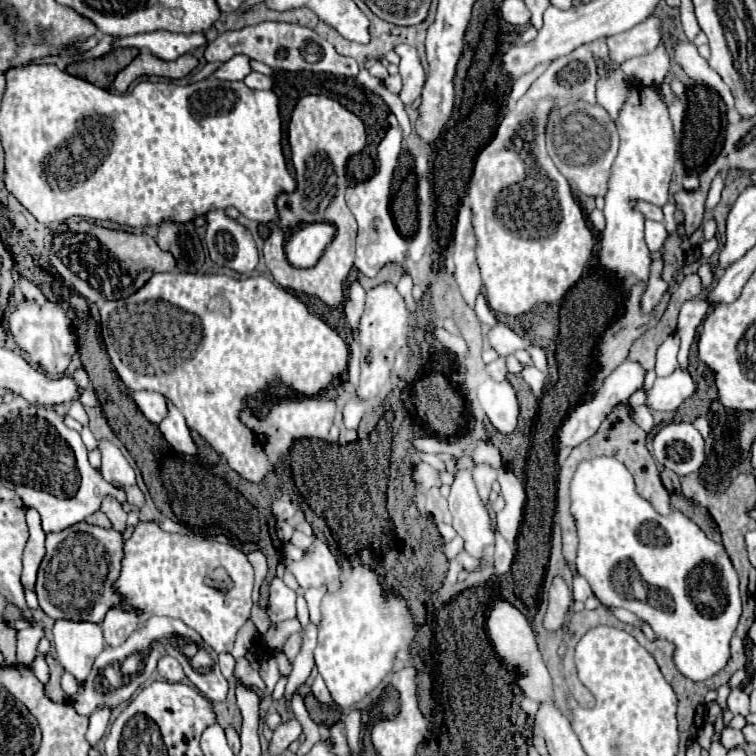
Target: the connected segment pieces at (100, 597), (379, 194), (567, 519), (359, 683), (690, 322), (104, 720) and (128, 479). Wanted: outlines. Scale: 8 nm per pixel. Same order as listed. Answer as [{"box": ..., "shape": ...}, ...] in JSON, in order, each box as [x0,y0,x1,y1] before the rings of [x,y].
[{"box":[36,522,122,622],"shape":[[[78,522],[62,532],[46,534],[46,556],[38,570],[36,594],[40,608],[54,620],[88,620],[102,622],[110,606],[118,604],[112,582],[118,578],[122,560],[122,534]]]},{"box":[346,128,406,278],"shape":[[[390,128],[384,138],[378,144],[378,170],[372,178],[358,182],[354,186],[346,188],[346,202],[352,210],[356,222],[358,222],[358,240],[356,240],[356,268],[366,274],[368,278],[374,278],[376,272],[386,262],[402,262],[406,254],[406,242],[400,236],[392,212],[390,212],[390,186],[392,186],[392,172],[398,162],[398,154],[402,150],[402,130]]]},{"box":[556,404,670,562],"shape":[[[618,404],[612,408],[612,412],[606,416],[606,420],[602,422],[602,426],[598,428],[598,432],[582,442],[580,446],[576,446],[570,456],[566,458],[566,462],[562,464],[562,470],[560,470],[560,476],[558,476],[558,498],[556,498],[556,510],[558,510],[558,524],[562,528],[562,544],[564,544],[564,558],[566,562],[572,562],[576,558],[576,546],[578,546],[578,534],[576,534],[576,524],[574,524],[574,516],[570,516],[570,480],[578,468],[578,464],[590,456],[612,456],[620,462],[624,462],[624,466],[628,470],[632,470],[632,476],[634,476],[634,482],[636,482],[636,488],[638,488],[638,494],[644,498],[644,500],[650,500],[650,504],[654,504],[654,510],[656,512],[662,512],[662,514],[670,514],[670,498],[668,498],[668,492],[666,488],[662,486],[660,478],[658,478],[658,468],[654,464],[654,458],[650,456],[650,452],[646,450],[646,432],[636,426],[630,418],[630,408],[628,404]]]},{"box":[314,566,416,710],"shape":[[[368,566],[352,568],[342,580],[342,588],[336,594],[326,594],[322,600],[322,624],[318,628],[318,646],[314,650],[318,674],[324,678],[332,700],[342,710],[350,710],[362,698],[366,698],[382,678],[392,670],[396,650],[408,648],[414,644],[416,624],[398,596],[392,596],[392,588],[382,586],[382,578]]]},{"box":[676,298,710,369],"shape":[[[702,298],[690,300],[690,302],[686,302],[682,306],[680,320],[678,320],[678,330],[676,330],[676,334],[682,340],[677,356],[679,368],[688,369],[688,350],[690,350],[690,344],[692,344],[692,340],[696,336],[696,328],[702,324],[702,320],[708,314],[708,310],[710,310],[710,306]]]},{"box":[86,704,112,746],"shape":[[[106,704],[104,706],[98,706],[92,712],[92,716],[90,716],[90,728],[86,732],[86,738],[88,738],[88,742],[92,746],[96,746],[96,742],[104,736],[106,726],[108,726],[108,720],[110,720],[110,712],[112,712],[112,708],[106,706]]]},{"box":[98,440,136,486],"shape":[[[100,440],[98,448],[102,450],[102,476],[106,482],[118,482],[120,486],[136,484],[132,466],[112,442]]]}]

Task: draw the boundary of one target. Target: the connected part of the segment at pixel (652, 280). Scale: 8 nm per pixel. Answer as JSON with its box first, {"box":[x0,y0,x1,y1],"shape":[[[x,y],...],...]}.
{"box":[640,252,668,312],"shape":[[[652,252],[652,262],[650,262],[650,278],[648,278],[648,286],[644,290],[644,296],[642,296],[642,302],[640,302],[640,308],[642,312],[650,312],[652,308],[656,308],[668,288],[668,284],[662,280],[662,268],[664,268],[664,262],[662,262],[662,252]]]}

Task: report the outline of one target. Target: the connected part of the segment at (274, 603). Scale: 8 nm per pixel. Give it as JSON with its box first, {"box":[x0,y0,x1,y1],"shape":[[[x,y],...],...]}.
{"box":[268,582,296,622],"shape":[[[282,582],[282,588],[280,586],[276,586],[276,590],[270,588],[268,614],[272,622],[290,620],[296,616],[296,592],[290,590],[284,582]]]}

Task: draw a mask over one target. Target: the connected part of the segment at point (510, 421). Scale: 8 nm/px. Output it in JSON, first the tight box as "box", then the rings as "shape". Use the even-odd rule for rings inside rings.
{"box":[478,380,518,434],"shape":[[[486,380],[478,386],[478,400],[492,426],[502,434],[512,434],[518,420],[518,400],[514,388],[504,382]]]}

